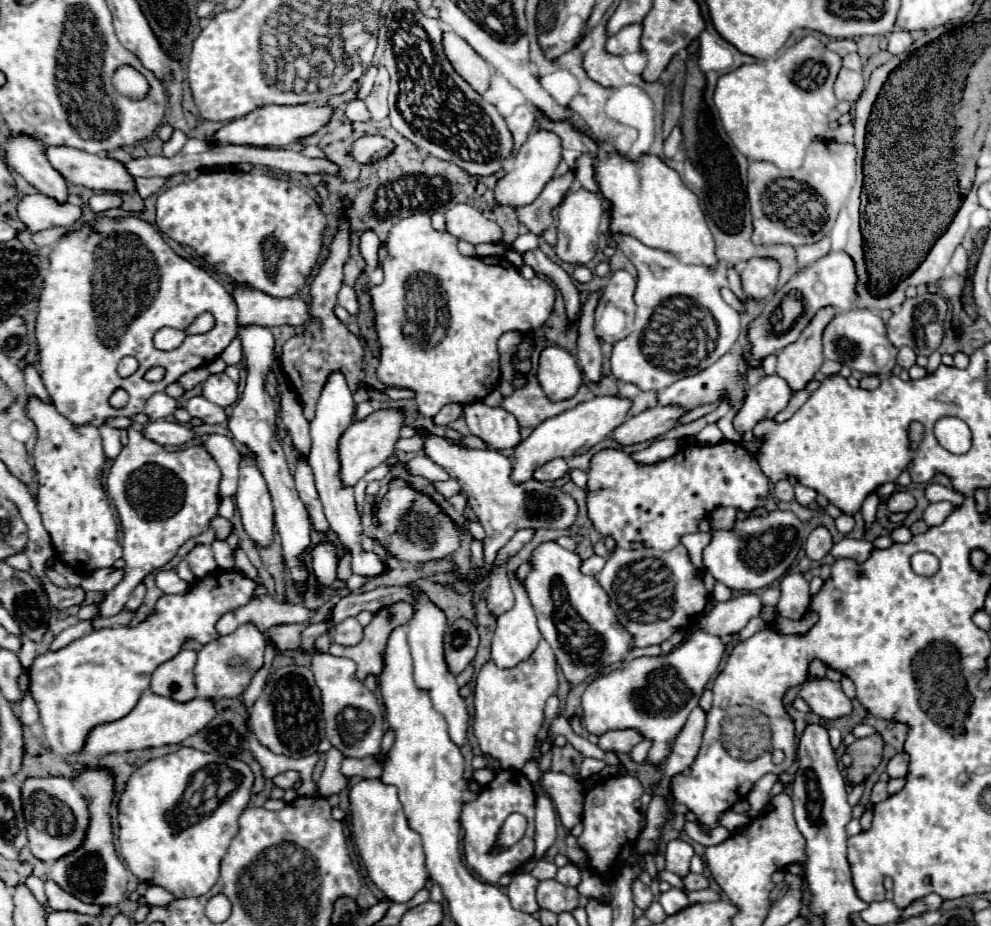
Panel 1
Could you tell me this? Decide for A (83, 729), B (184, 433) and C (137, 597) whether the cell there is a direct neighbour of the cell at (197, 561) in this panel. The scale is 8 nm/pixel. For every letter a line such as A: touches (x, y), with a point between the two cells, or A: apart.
A: touches (205, 577)
B: apart
C: apart

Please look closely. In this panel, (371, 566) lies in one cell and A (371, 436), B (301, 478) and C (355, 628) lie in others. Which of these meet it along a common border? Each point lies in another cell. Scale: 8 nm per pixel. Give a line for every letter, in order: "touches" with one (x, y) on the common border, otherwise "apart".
A: touches (339, 459)
B: touches (318, 494)
C: apart

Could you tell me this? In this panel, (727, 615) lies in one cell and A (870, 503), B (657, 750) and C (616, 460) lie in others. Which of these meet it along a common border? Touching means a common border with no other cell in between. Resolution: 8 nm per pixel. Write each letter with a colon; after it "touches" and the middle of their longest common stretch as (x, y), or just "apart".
A: apart
B: touches (710, 633)
C: apart

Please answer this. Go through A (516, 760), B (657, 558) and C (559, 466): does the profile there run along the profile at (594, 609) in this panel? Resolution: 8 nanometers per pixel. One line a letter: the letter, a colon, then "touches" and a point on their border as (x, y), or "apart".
A: touches (552, 651)
B: touches (614, 611)
C: apart

